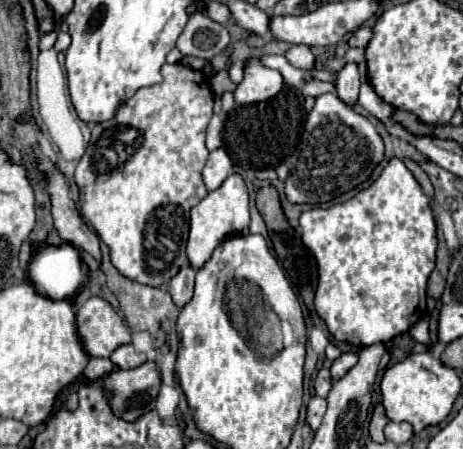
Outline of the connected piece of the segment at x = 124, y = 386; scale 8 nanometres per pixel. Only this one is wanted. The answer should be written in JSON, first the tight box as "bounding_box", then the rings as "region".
{"bounding_box":[99,361,161,423],"region":[[[147,361],[135,369],[111,371],[99,383],[107,393],[113,415],[131,423],[155,409],[161,377],[155,363]]]}

